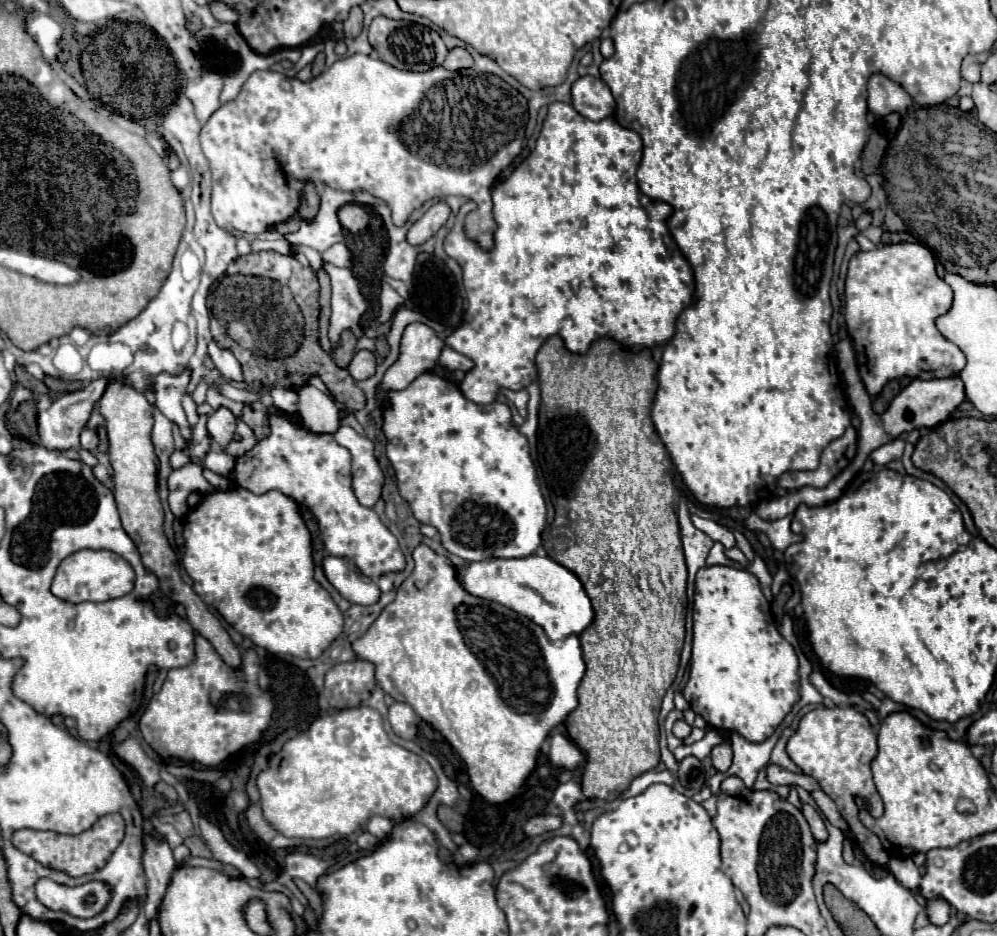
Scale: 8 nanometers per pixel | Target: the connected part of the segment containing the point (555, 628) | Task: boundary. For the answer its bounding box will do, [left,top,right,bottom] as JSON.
[459,554,593,642]

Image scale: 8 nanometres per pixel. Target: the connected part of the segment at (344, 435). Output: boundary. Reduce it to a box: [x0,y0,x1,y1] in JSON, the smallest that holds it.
[335,426,385,506]

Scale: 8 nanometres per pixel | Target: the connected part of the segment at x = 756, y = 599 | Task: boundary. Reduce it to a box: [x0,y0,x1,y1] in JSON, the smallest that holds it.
[683,566,799,742]

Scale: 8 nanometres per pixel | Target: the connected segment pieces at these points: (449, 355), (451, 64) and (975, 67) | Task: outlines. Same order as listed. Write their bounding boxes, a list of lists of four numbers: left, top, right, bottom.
[[439,348,473,372],[443,48,473,70],[961,56,981,84]]

